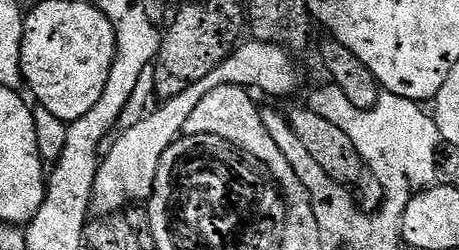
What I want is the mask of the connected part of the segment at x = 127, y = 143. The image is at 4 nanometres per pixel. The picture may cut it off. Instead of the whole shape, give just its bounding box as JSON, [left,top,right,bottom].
[90,39,299,216]

